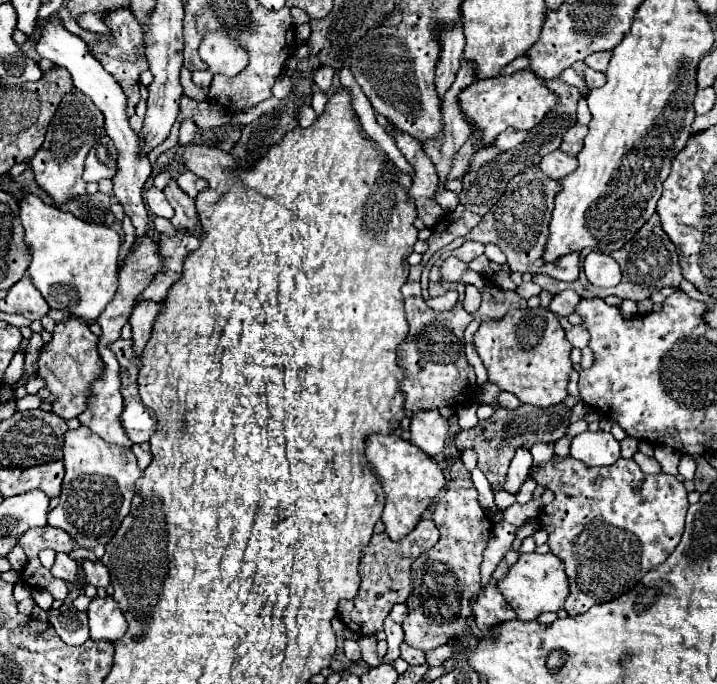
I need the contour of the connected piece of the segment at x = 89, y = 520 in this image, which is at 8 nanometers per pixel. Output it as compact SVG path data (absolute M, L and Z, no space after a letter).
M80 426L64 434L64 466L66 476L60 504L50 510L48 524L66 530L82 548L108 544L120 528L124 516L130 512L134 482L142 474L134 452L130 448L108 444L98 434L92 434L88 426Z

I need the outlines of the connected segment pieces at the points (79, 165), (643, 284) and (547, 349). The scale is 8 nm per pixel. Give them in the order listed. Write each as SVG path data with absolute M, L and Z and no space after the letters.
M78 88L70 90L62 98L60 108L56 110L56 114L48 126L44 144L40 146L40 150L36 152L36 156L30 162L36 182L54 198L56 204L64 204L86 192L86 182L82 180L84 160L86 160L90 148L94 146L94 142L102 136L106 136L104 114Z
M654 214L644 226L642 230L636 232L636 236L626 242L624 248L612 252L614 260L620 264L622 268L622 282L616 286L616 288L592 288L592 284L586 280L584 272L580 272L578 280L574 282L562 282L545 274L535 274L532 281L538 284L544 290L552 292L552 294L558 294L560 290L564 288L572 288L576 290L582 298L606 298L606 296L618 296L618 298L628 298L628 300L644 300L648 298L652 292L660 292L660 288L664 286L678 286L682 282L682 274L680 274L680 266L678 266L678 254L676 254L676 248L672 246L670 238L664 234L662 226L660 226L660 218L658 214Z
M548 308L508 310L500 320L482 322L474 334L474 346L488 370L488 380L500 390L518 396L522 404L548 408L560 404L568 396L566 386L568 374L572 372L572 344L566 340L558 316Z

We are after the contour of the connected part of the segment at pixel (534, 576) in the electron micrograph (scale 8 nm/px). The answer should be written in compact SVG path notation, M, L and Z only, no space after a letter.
M522 554L520 560L510 566L508 574L496 582L496 588L516 610L520 620L536 620L544 612L558 612L568 598L568 580L562 566L564 564L554 554Z

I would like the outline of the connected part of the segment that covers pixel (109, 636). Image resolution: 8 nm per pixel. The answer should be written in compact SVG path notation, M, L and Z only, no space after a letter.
M112 596L92 598L86 614L90 618L90 638L92 640L116 642L116 638L120 638L128 630L126 616Z

